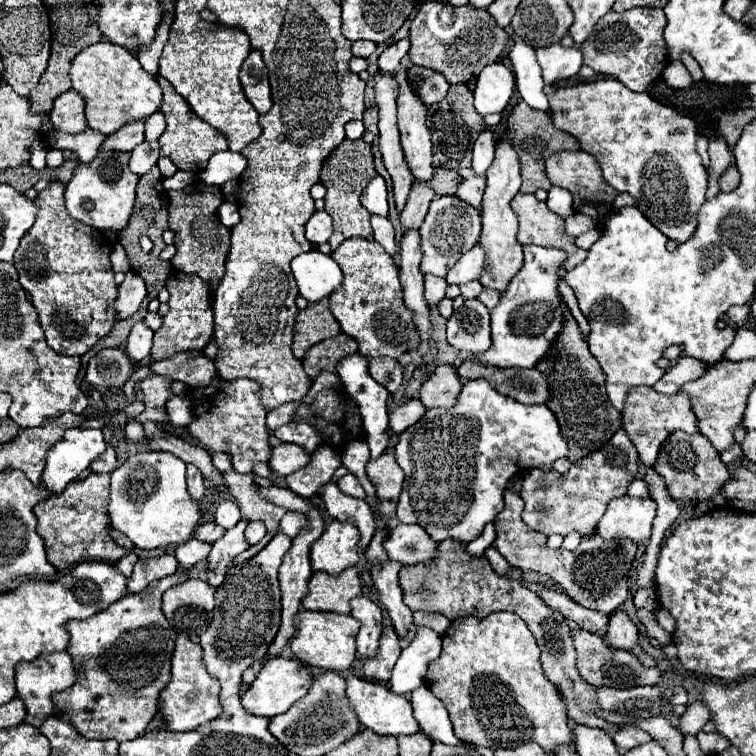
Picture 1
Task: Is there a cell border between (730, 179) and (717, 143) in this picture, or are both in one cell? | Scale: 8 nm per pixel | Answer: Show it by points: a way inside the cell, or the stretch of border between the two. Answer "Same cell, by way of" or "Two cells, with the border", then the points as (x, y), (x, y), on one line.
Two cells, with the border (720, 191), (720, 177), (723, 175), (723, 172), (725, 172), (725, 170), (728, 170), (733, 164)

